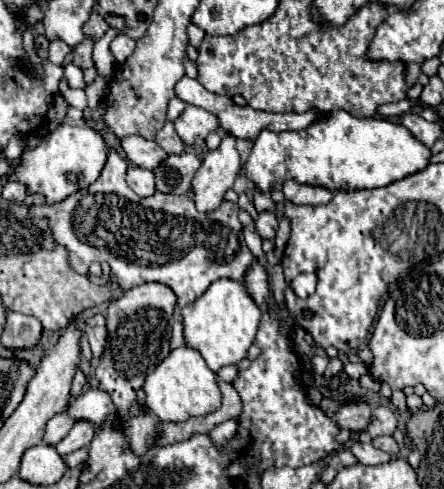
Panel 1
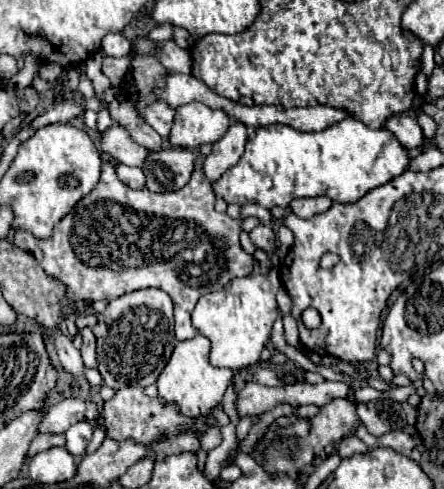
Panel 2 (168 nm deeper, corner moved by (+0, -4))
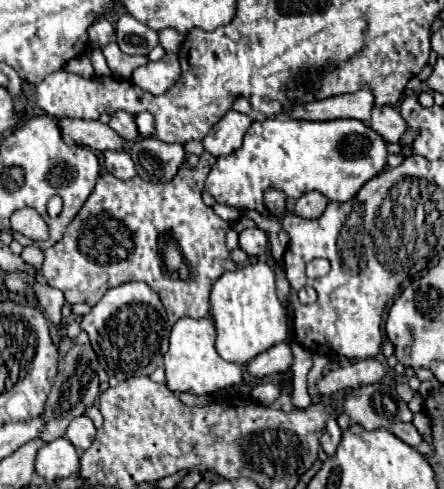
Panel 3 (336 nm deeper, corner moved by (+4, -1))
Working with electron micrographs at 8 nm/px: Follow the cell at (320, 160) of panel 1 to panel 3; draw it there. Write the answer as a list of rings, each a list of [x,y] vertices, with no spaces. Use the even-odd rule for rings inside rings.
[[[284,115],[268,117],[250,125],[240,149],[216,159],[204,189],[218,203],[262,213],[264,189],[278,187],[286,193],[286,207],[292,213],[294,203],[310,191],[320,191],[330,201],[352,199],[366,181],[386,167],[386,157],[388,151],[384,139],[358,119],[300,121]],[[350,147],[364,149],[356,151],[356,157],[350,157]]]

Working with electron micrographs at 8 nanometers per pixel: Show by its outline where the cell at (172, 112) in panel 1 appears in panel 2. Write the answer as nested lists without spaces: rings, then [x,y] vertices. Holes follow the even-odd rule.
[[[158,100],[156,104],[150,104],[150,106],[144,110],[144,118],[146,118],[146,122],[148,122],[162,138],[168,138],[172,126],[174,126],[174,108],[168,106],[166,102]]]

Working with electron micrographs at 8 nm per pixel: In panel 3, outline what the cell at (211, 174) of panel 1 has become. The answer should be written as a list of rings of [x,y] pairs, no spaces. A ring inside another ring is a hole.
[[[230,109],[204,137],[204,149],[214,157],[224,157],[242,145],[242,137],[252,125],[252,117]]]

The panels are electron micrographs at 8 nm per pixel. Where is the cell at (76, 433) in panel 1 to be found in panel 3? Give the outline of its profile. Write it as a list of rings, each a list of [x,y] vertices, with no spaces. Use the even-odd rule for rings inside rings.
[[[80,415],[80,417],[76,417],[70,423],[70,427],[66,431],[66,437],[70,439],[70,443],[74,447],[84,451],[84,449],[88,449],[92,445],[92,441],[96,437],[96,427],[94,427],[94,423],[86,415]]]

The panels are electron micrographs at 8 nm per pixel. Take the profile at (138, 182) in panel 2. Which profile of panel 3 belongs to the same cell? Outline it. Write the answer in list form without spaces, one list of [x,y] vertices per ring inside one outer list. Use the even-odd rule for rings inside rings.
[[[104,151],[104,161],[106,161],[106,169],[116,175],[118,179],[132,179],[136,175],[134,163],[128,155],[128,151]]]

